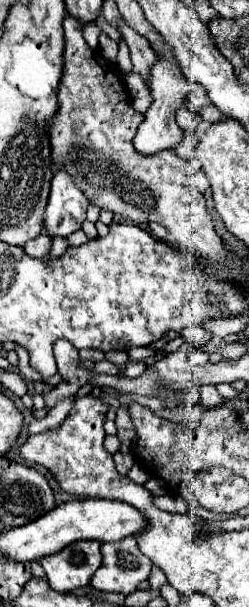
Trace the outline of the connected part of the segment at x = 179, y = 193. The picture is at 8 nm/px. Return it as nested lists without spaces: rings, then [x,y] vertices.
[[[74,16],[64,18],[64,74],[58,88],[58,112],[48,122],[48,136],[52,144],[52,162],[60,166],[66,174],[70,174],[76,182],[76,186],[84,192],[84,196],[90,200],[90,204],[98,206],[100,210],[110,210],[112,214],[132,220],[136,224],[144,222],[158,222],[162,224],[172,238],[192,252],[198,252],[202,258],[212,262],[226,262],[228,252],[220,240],[220,236],[214,230],[212,218],[206,210],[206,198],[190,186],[187,173],[197,173],[201,170],[200,161],[192,162],[179,158],[173,149],[167,149],[155,155],[142,155],[137,152],[132,140],[144,120],[144,114],[136,112],[132,106],[130,92],[126,88],[126,82],[122,78],[122,72],[116,64],[102,58],[98,50],[88,48],[84,36],[82,36],[82,24],[76,22]]]

